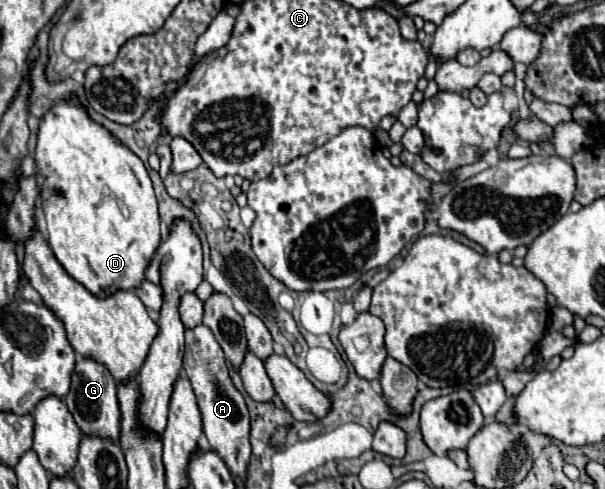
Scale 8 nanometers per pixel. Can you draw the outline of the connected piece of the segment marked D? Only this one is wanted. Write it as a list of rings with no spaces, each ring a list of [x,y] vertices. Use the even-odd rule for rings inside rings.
[[[66,99],[66,105],[54,103],[40,121],[34,159],[42,171],[40,189],[48,225],[48,243],[64,271],[96,297],[118,289],[138,289],[144,281],[144,271],[160,245],[158,203],[144,163],[128,147],[118,143],[110,131],[94,123],[74,99]],[[105,189],[110,195],[102,197]]]

